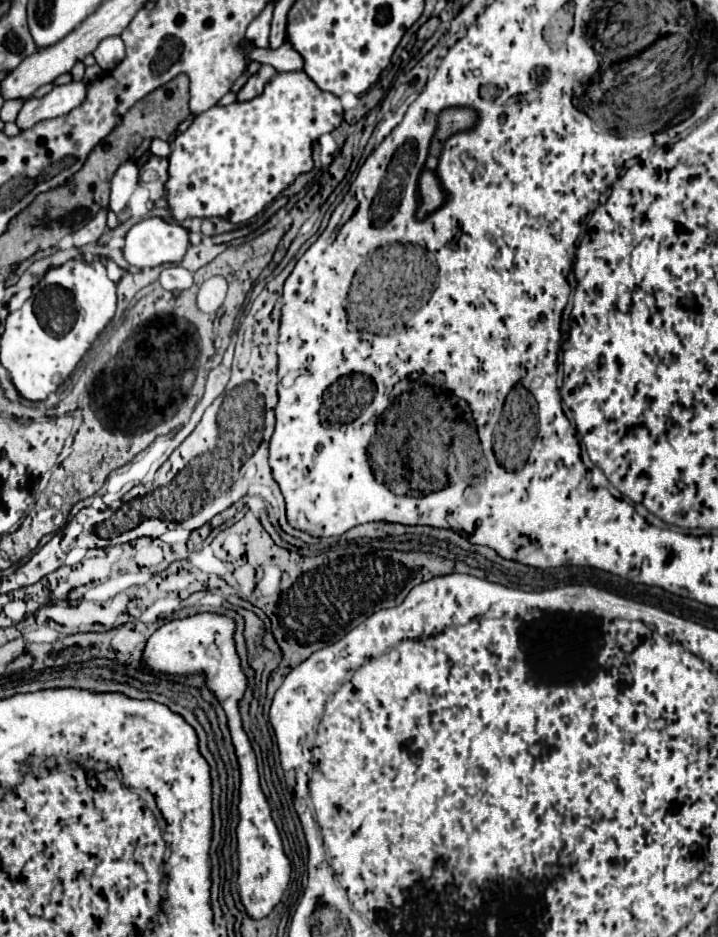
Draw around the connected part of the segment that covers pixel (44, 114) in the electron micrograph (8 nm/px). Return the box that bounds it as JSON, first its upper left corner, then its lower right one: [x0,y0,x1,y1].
[16,81,86,129]

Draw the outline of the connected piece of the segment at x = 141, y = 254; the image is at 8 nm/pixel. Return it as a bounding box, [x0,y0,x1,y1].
[124,217,190,269]

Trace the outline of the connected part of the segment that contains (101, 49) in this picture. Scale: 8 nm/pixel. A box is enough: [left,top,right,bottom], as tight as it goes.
[92,37,124,71]

